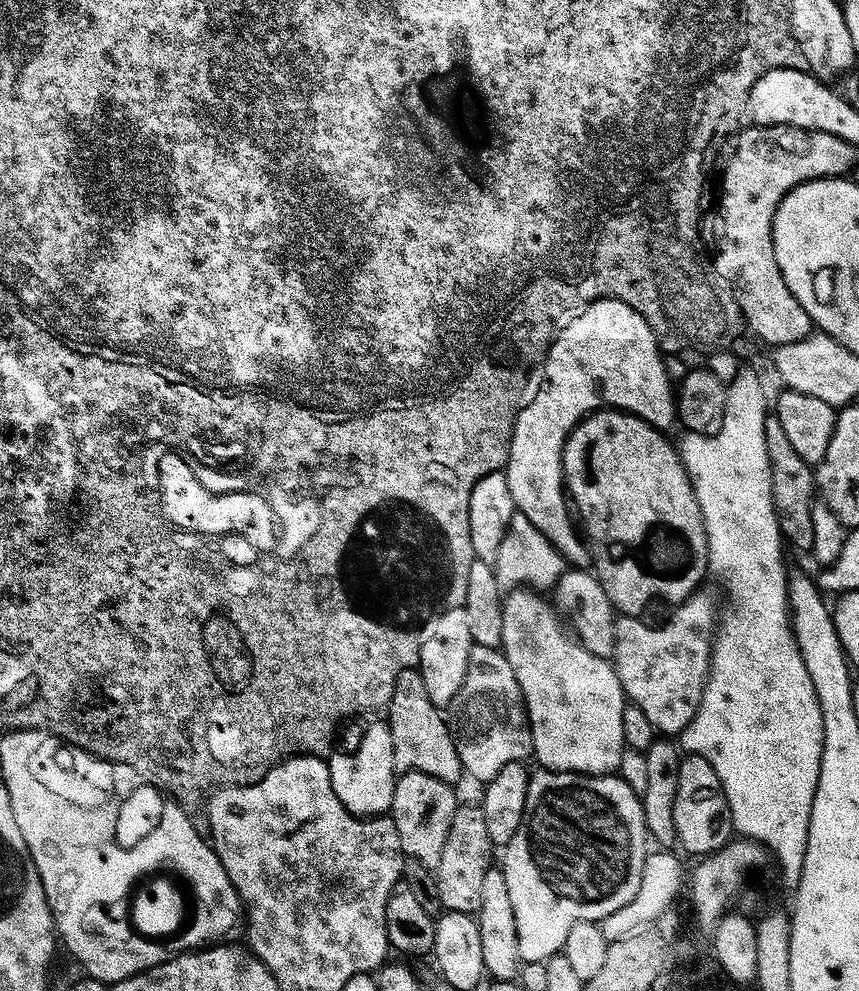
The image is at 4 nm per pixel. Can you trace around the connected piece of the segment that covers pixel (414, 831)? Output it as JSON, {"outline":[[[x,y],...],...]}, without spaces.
{"outline":[[[408,770],[409,772],[397,779],[394,786],[393,804],[390,809],[392,824],[398,830],[398,842],[402,842],[402,850],[409,861],[417,860],[422,867],[434,870],[438,862],[442,862],[442,846],[446,846],[446,834],[450,830],[450,822],[454,818],[458,801],[452,791],[453,785],[442,782],[425,772]]]}

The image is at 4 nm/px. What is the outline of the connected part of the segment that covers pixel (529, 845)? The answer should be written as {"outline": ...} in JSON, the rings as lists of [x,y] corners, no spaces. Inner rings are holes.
{"outline":[[[551,770],[531,773],[522,826],[518,826],[518,834],[514,834],[503,849],[502,879],[514,908],[518,950],[523,963],[545,963],[563,949],[567,935],[575,925],[601,922],[634,898],[642,881],[646,855],[644,832],[636,828],[636,824],[644,820],[640,800],[638,793],[616,774],[589,776]]]}

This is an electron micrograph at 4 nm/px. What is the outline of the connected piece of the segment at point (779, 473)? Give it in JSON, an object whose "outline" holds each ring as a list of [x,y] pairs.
{"outline":[[[775,422],[763,425],[762,452],[770,465],[772,505],[776,508],[776,520],[780,523],[781,537],[789,545],[792,543],[796,548],[811,550],[814,546],[814,518],[817,515],[812,509],[812,503],[817,503],[818,500],[816,474],[813,465],[798,458],[794,446],[790,446],[790,441],[786,439],[783,427]]]}

